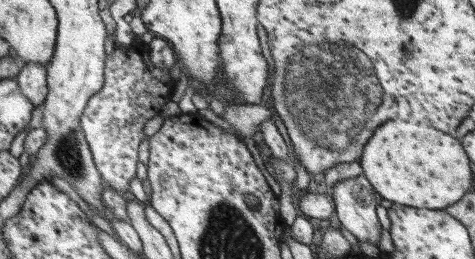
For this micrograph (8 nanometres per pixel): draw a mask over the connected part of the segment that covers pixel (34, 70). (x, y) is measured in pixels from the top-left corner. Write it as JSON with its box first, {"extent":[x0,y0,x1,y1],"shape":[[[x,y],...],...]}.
{"extent":[18,63,51,106],"shape":[[[29,63],[18,77],[27,96],[41,106],[48,99],[51,92],[48,65],[45,63]]]}

